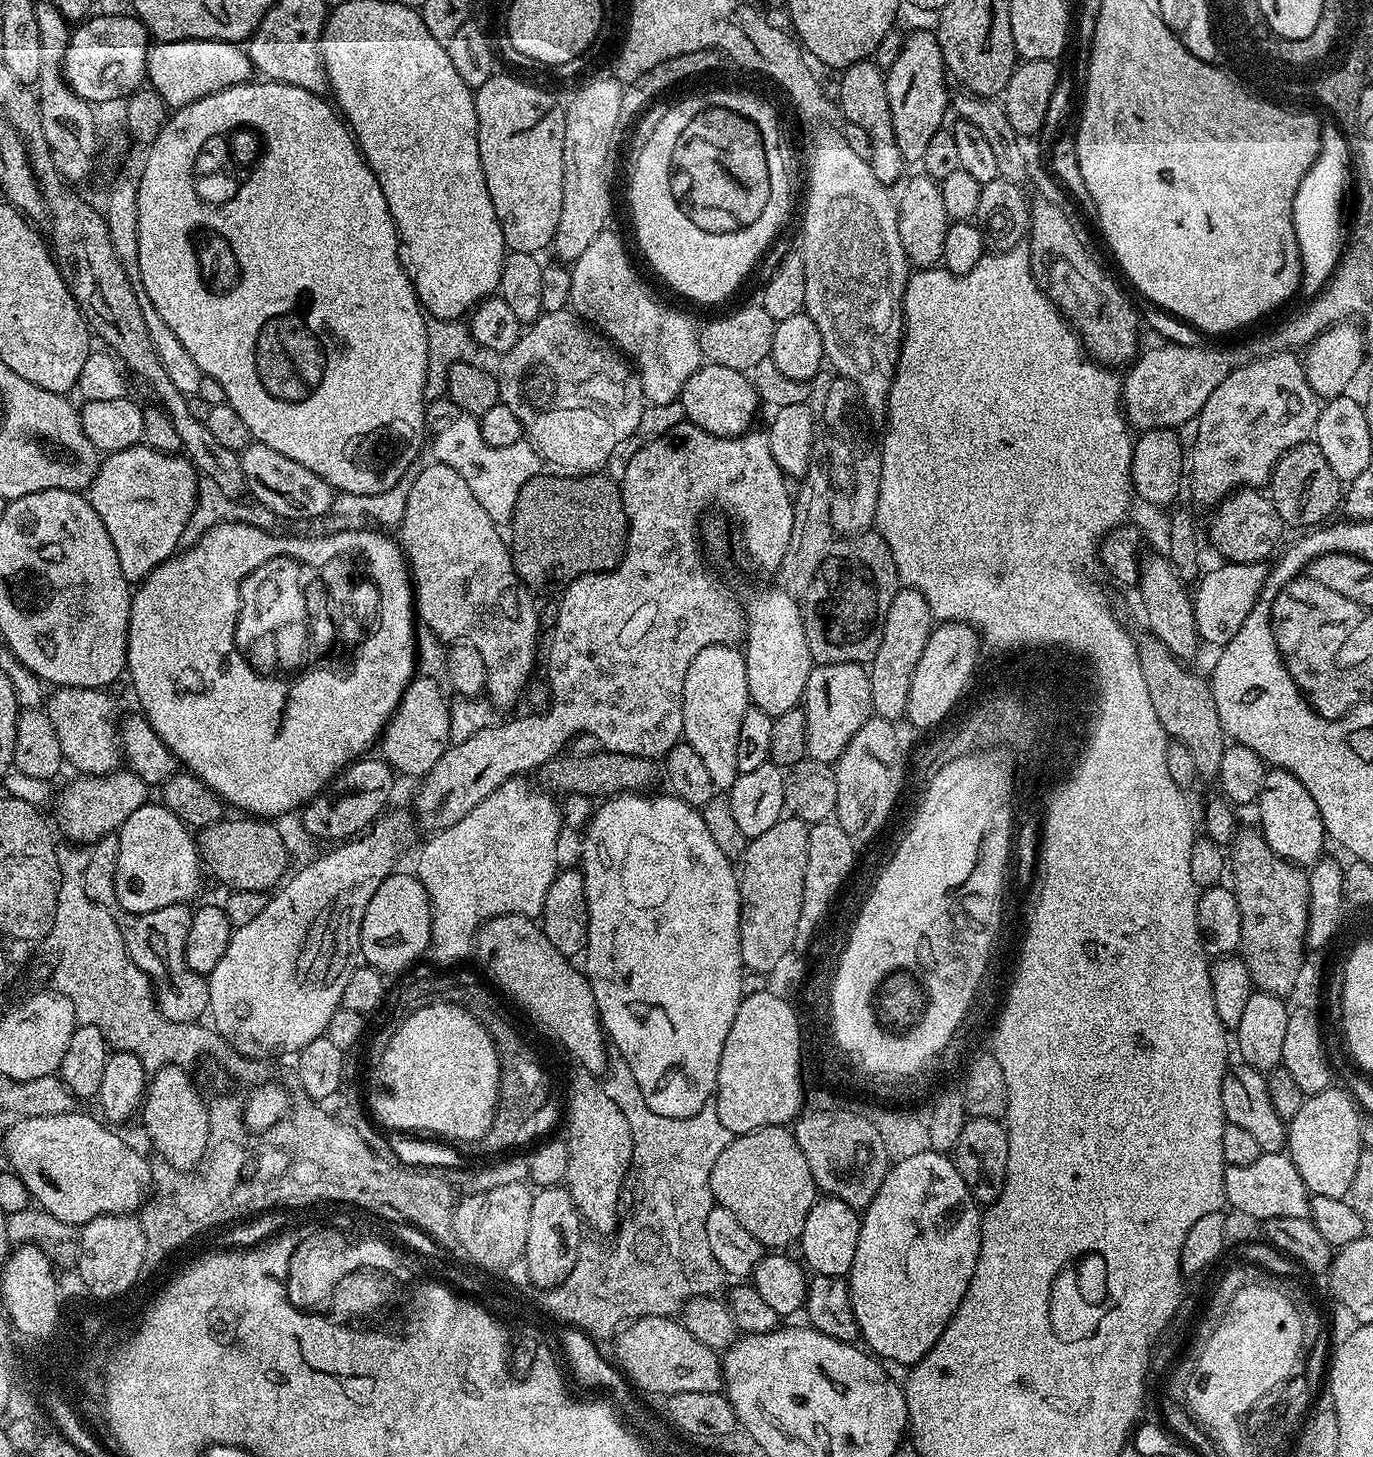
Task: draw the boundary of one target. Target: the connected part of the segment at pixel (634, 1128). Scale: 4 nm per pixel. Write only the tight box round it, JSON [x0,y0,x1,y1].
[542,1054,734,1338]

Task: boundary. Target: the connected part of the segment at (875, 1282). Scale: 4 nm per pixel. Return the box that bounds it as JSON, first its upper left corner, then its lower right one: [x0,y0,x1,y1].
[846,1150,981,1366]

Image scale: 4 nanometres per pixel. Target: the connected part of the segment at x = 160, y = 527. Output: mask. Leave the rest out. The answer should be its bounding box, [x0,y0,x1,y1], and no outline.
[86,442,198,582]

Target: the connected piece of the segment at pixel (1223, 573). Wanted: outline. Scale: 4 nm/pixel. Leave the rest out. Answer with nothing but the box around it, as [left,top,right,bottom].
[1192,562,1269,646]

